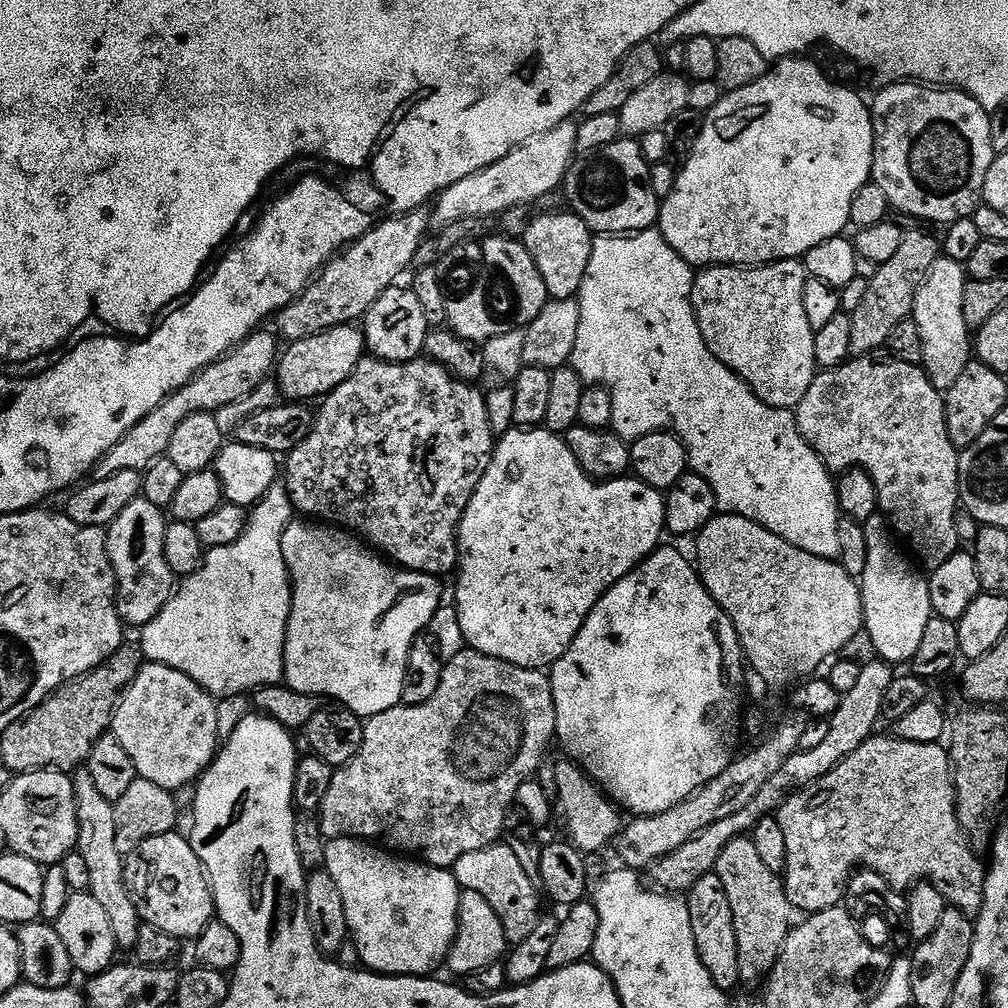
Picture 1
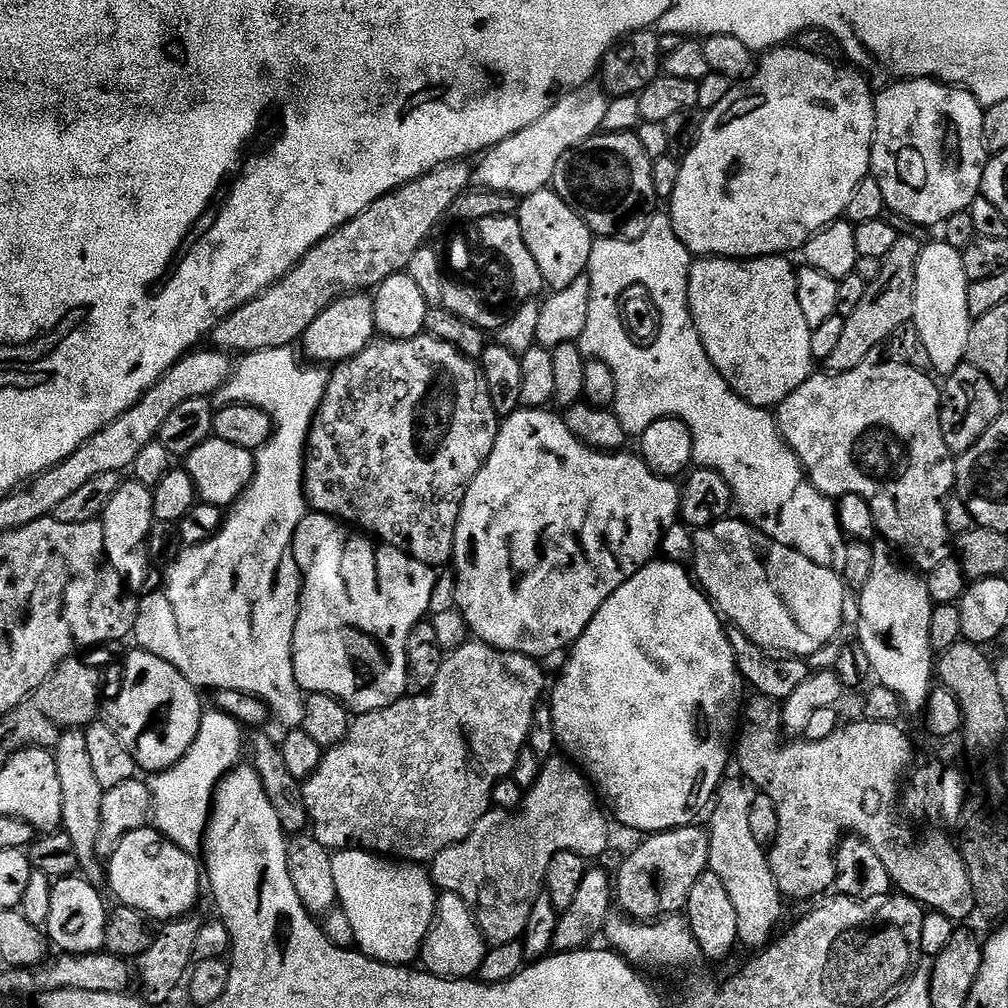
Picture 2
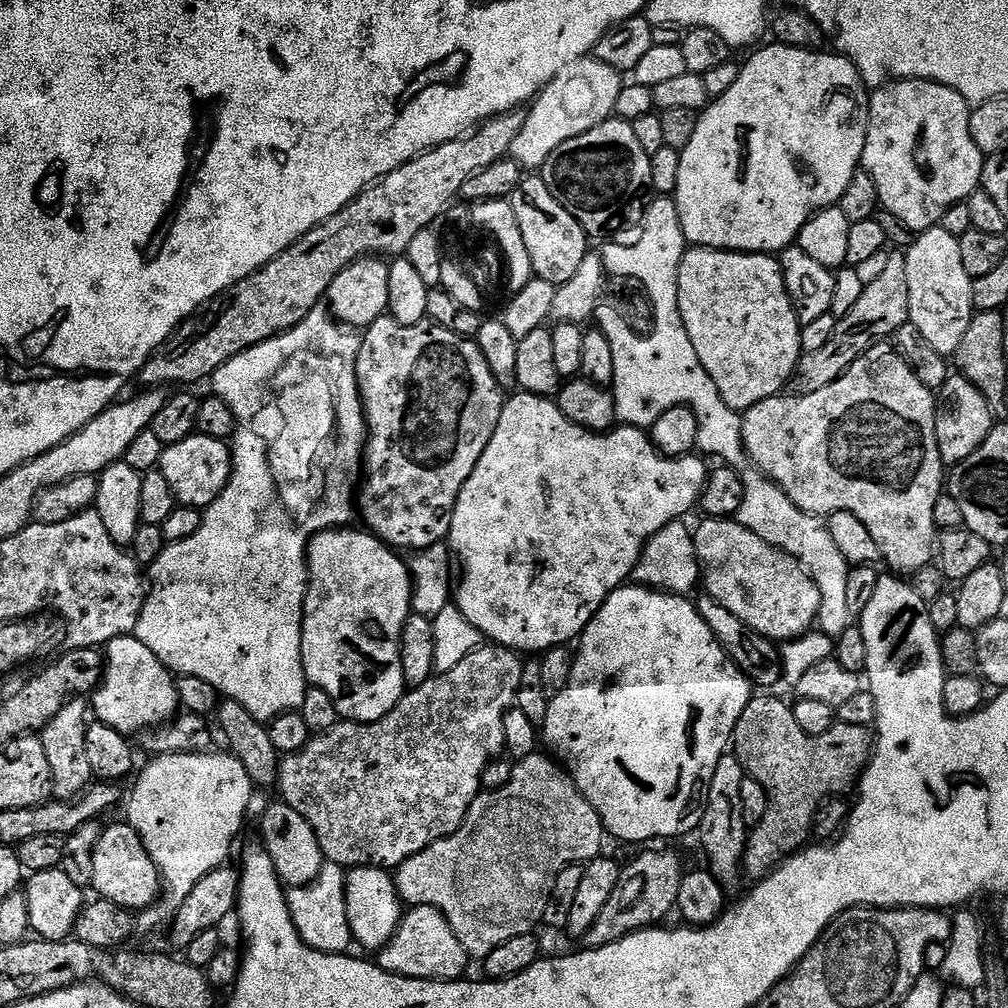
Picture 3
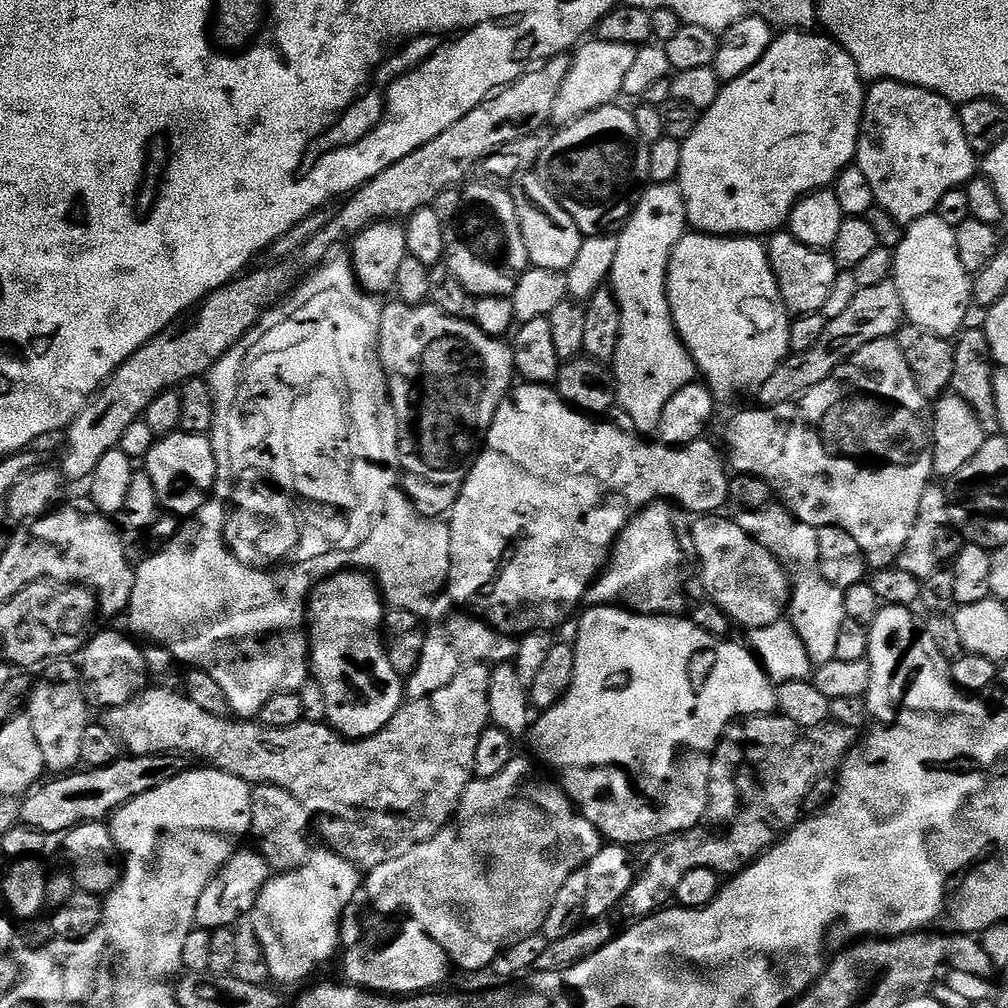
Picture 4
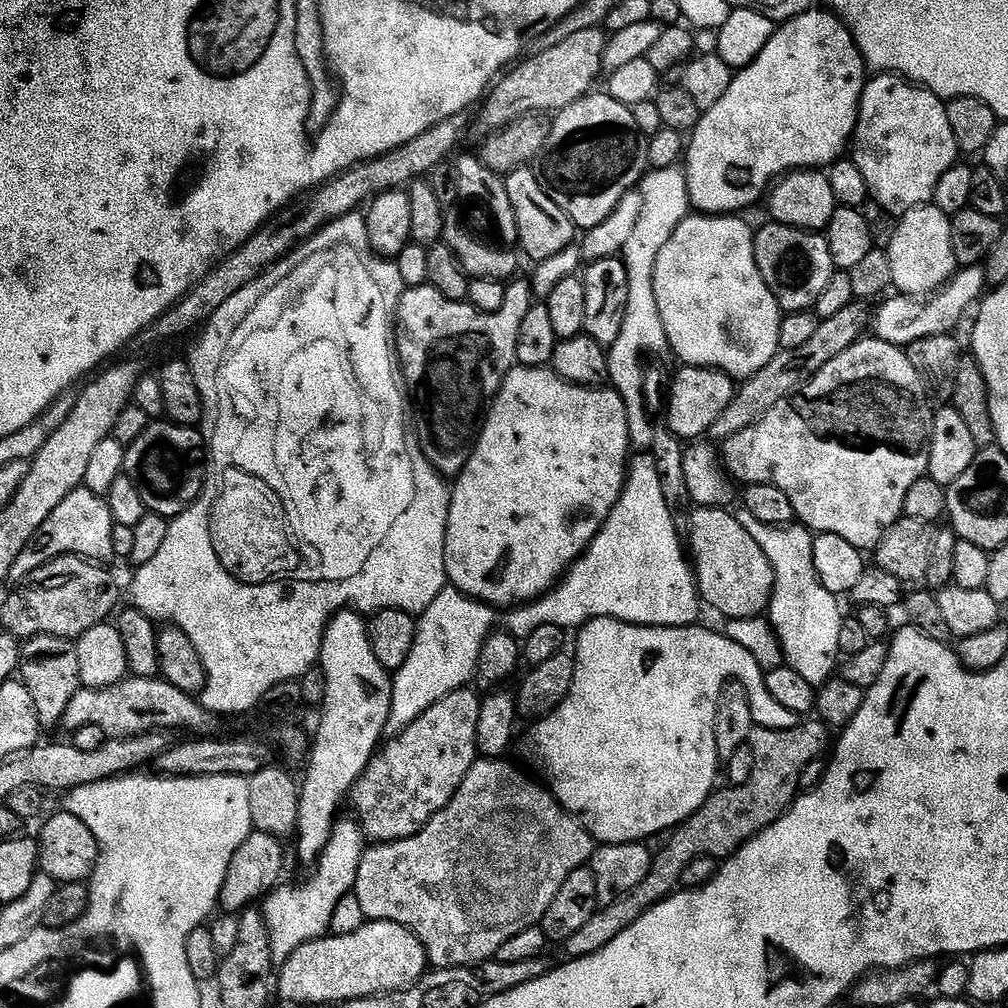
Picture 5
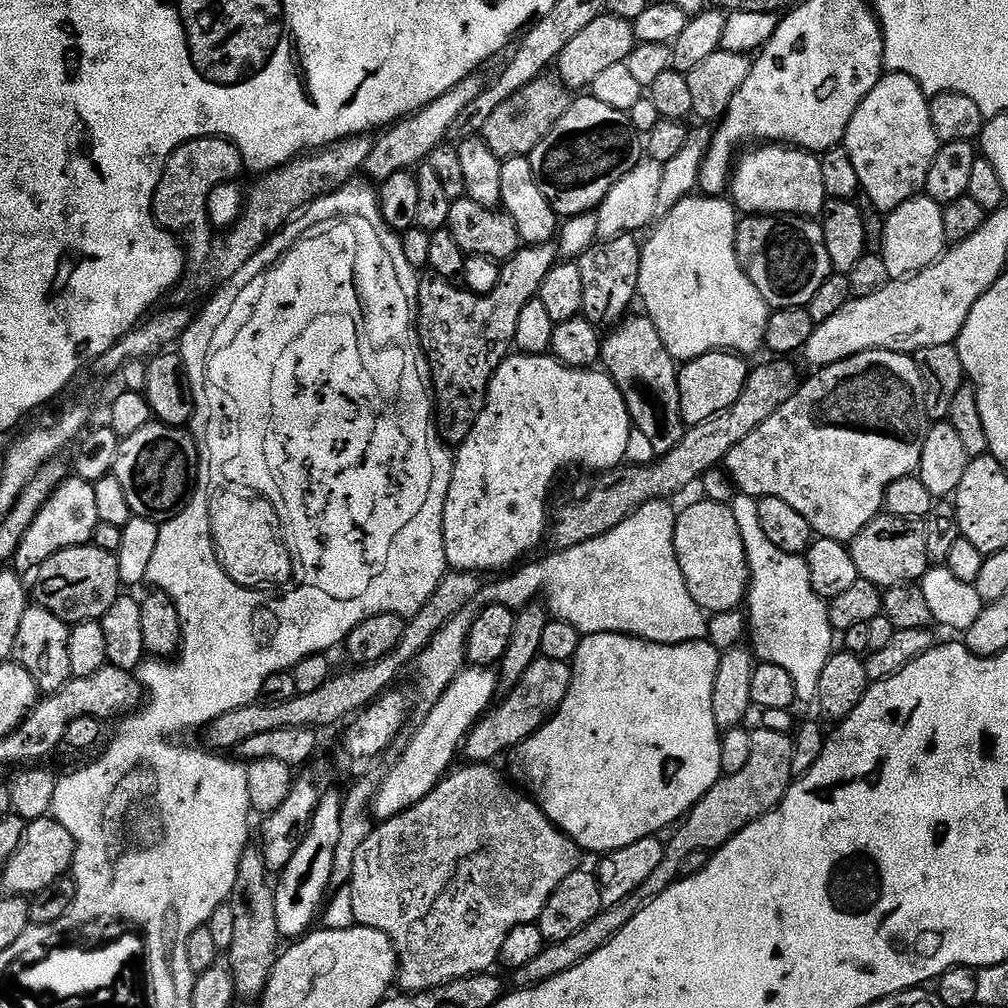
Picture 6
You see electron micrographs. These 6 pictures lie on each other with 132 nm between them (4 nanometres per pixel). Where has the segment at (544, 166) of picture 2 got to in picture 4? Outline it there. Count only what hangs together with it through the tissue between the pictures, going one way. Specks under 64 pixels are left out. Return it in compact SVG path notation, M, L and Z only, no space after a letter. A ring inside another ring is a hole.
M592 38L581 43L572 56L572 69L562 84L558 102L554 104L551 123L556 126L571 124L579 116L609 107L615 101L612 99L623 93L626 73L630 70L636 53L637 49L633 45L622 42L602 42Z

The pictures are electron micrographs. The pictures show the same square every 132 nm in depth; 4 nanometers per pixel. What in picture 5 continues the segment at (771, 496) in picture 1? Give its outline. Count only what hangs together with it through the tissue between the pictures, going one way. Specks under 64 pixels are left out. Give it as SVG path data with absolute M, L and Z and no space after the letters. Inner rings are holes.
M680 166L651 169L640 181L638 191L642 194L642 215L622 253L629 278L629 301L626 302L622 332L611 348L607 349L607 354L611 387L620 393L626 406L631 447L637 453L644 454L652 447L654 423L648 417L648 408L644 405L644 368L640 363L644 356L656 356L659 352L669 351L662 314L658 314L658 298L654 298L654 266L658 262L658 254L662 254L662 246L670 242L674 230L678 230L678 226L690 215L692 203L688 193L688 179ZM743 510L735 513L738 522L746 529L746 534L762 546L762 554L770 558L774 570L774 590L768 604L766 617L776 632L777 640L783 648L783 663L798 670L806 682L813 686L825 684L833 679L838 661L841 659L838 646L838 630L842 630L841 601L833 592L826 590L814 570L813 533L799 522L793 522L787 528L766 526L758 522L754 514ZM837 660L837 664L836 664Z

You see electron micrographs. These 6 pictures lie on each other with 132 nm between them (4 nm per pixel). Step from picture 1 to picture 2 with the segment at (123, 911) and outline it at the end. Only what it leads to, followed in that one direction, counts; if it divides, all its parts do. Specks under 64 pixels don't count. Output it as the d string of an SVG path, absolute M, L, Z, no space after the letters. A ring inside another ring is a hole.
M68 730L61 735L54 749L58 766L58 782L62 785L62 828L68 833L74 850L78 850L79 871L93 884L105 883L106 872L101 857L96 854L96 843L102 826L102 798L105 790L98 781L91 766L86 747L86 734L83 730Z

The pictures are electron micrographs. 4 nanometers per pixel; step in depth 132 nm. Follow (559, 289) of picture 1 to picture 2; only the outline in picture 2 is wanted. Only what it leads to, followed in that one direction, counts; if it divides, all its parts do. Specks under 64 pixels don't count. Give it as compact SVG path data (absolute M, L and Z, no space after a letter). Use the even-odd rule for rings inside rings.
M551 187L523 197L518 204L518 219L522 226L522 238L526 246L530 246L530 254L534 254L534 262L538 262L544 283L552 292L566 290L570 282L587 273L594 233Z

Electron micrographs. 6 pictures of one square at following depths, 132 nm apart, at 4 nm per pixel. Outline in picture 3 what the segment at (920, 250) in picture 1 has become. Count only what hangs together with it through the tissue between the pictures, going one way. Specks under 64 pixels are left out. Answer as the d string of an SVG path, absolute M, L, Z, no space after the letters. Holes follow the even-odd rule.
M893 251L883 273L874 282L864 285L862 298L858 298L858 303L850 310L850 314L837 319L834 334L830 334L830 342L826 342L826 346L821 346L819 350L801 355L794 373L795 395L814 394L814 390L830 386L830 382L838 379L859 356L875 345L872 344L875 340L880 340L883 336L891 337L902 325L909 323L907 261L907 255L903 251Z

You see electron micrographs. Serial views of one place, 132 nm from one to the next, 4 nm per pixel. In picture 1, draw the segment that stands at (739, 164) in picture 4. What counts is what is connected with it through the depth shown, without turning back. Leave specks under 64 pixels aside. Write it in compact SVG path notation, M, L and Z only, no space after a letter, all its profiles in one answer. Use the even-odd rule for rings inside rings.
M785 58L773 63L770 71L758 78L758 82L724 95L715 80L695 81L689 87L688 108L693 112L706 114L702 134L694 146L692 155L683 161L684 169L679 169L673 192L662 200L658 221L658 231L686 263L693 266L754 268L779 260L795 260L814 250L818 242L826 242L826 238L839 236L845 231L844 227L849 227L850 202L854 202L854 194L858 194L858 190L872 180L872 159L876 149L876 131L872 125L872 114L866 100L854 89L847 88L844 84L835 84L818 65L804 59L808 58Z

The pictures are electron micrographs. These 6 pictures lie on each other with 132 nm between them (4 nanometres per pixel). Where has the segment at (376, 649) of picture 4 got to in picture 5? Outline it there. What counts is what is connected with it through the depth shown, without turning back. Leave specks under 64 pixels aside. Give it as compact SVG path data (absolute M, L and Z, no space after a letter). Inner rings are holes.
M341 610L332 617L322 638L318 667L326 674L326 698L319 709L320 725L316 728L316 736L314 732L314 739L306 757L308 769L305 770L304 780L302 776L300 784L300 821L296 823L295 831L295 835L300 836L296 852L300 855L301 862L308 864L307 866L315 865L326 850L326 842L330 842L332 828L341 815L340 807L343 804L345 807L352 787L381 747L386 736L392 701L392 676L382 666L382 662L374 658L365 617L355 610Z

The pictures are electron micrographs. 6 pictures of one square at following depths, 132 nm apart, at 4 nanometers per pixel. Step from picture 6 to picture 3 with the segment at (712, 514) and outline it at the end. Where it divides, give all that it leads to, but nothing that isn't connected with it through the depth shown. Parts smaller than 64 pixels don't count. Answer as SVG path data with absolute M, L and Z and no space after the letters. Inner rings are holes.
M735 518L726 520L701 519L700 525L695 525L694 539L696 542L696 559L700 561L702 573L702 588L709 596L713 596L734 618L738 618L754 632L773 642L796 640L804 635L817 623L820 615L820 591L813 582L812 575L780 548L770 546L758 534L742 526Z

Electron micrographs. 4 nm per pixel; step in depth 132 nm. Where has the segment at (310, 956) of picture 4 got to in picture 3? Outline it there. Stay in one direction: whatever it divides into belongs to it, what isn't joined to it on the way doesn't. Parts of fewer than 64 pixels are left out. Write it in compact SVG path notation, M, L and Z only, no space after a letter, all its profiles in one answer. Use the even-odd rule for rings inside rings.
M326 862L316 880L301 888L287 889L288 910L292 914L294 926L304 942L315 948L317 952L344 954L349 951L348 944L353 943L352 927L348 925L348 911L346 910L345 875L345 869L340 865Z

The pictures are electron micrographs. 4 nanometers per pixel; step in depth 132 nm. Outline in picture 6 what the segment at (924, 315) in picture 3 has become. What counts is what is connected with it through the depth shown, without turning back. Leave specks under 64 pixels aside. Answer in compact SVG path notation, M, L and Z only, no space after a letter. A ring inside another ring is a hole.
M926 194L902 202L902 206L898 206L893 212L887 213L885 220L888 221L884 224L882 257L892 280L903 280L910 276L916 276L944 255L946 241L942 226L943 217L944 210L941 204L934 202Z

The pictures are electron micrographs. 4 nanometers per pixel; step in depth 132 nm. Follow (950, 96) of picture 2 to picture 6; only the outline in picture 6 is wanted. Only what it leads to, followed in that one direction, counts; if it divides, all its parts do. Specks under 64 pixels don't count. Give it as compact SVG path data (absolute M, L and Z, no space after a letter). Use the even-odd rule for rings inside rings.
M888 72L881 76L878 86L866 94L866 98L854 110L854 118L850 118L850 126L846 126L844 149L850 154L850 162L854 162L854 171L858 173L860 191L877 208L881 214L893 212L902 202L912 200L921 195L926 186L926 178L930 174L930 166L934 166L934 158L938 154L941 143L934 130L934 122L930 122L930 100L923 90L906 74Z

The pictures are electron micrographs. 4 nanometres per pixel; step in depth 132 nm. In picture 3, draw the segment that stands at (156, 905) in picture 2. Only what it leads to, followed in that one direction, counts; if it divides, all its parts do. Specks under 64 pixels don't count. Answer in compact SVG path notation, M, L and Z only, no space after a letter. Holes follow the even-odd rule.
M121 822L121 824L112 824L109 828L107 825L101 831L98 842L92 851L92 882L90 888L91 891L96 891L95 895L99 899L109 900L129 910L147 910L159 901L162 895L160 871L158 866L154 866L142 838L132 829L131 824Z

